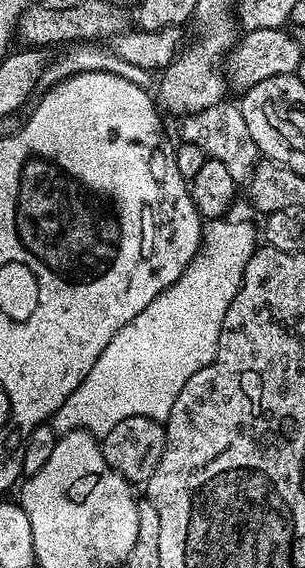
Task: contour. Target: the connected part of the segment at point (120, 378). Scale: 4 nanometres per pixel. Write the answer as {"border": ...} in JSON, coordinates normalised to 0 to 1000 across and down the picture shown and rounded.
{"border":[[[692,387],[666,400],[662,433],[649,438],[636,458],[590,482],[564,504],[551,504],[420,574],[407,574],[341,609],[328,630],[289,651],[275,673],[223,694],[210,715],[177,727],[170,746],[190,757],[279,757],[311,771],[331,771],[380,750],[380,743],[407,743],[423,732],[469,732],[489,739],[538,743],[564,722],[564,708],[577,708],[577,694],[603,687],[603,673],[643,658],[669,644],[695,637],[721,602],[721,574],[734,574],[734,553],[748,553],[748,539],[761,539],[761,525],[774,525],[774,511],[787,511],[800,489],[800,468],[813,468],[813,454],[826,454],[852,415],[833,410],[820,394],[793,387]]]}

